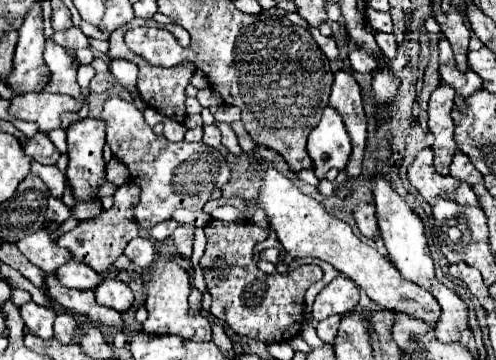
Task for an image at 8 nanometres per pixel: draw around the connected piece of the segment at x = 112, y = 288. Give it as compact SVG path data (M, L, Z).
M102 278L100 284L94 288L94 294L102 306L114 308L118 312L126 312L134 300L132 290L120 278Z

